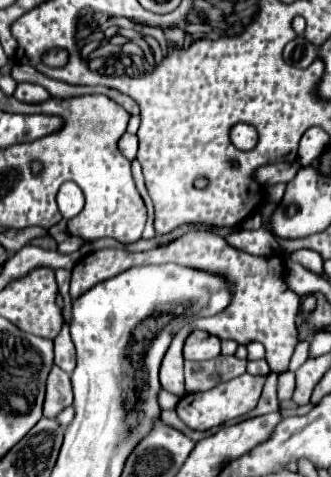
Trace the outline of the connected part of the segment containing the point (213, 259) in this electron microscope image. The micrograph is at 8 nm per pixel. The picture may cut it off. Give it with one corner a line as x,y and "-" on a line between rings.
191,233
185,237
179,237
175,243
157,247
151,251
131,251
133,261
129,261
129,267
135,265
151,265
151,263
179,263
189,265
195,269
209,269
211,273
225,273
229,281
235,285
235,297
233,305
225,309
225,313
219,313
217,317
199,317
197,321
191,321
187,327
183,327
177,337
173,337
173,343
161,363
161,385
175,393
183,395
183,343
187,335
193,329
203,329
219,339
231,339
239,345
249,345
251,341
263,343
267,351
267,363
273,373
283,373
289,367
289,359
293,355
293,349
297,345
297,329
295,329
295,317
299,309
299,295
293,293
285,281
283,281
283,261
281,257
255,257
249,253
243,253
239,249
233,249
227,245
225,239
209,233

